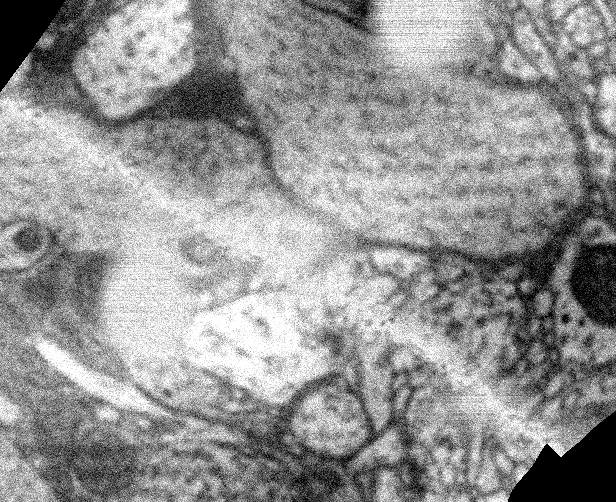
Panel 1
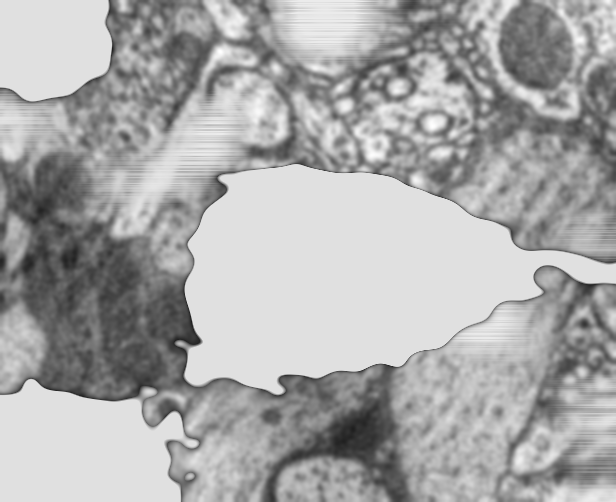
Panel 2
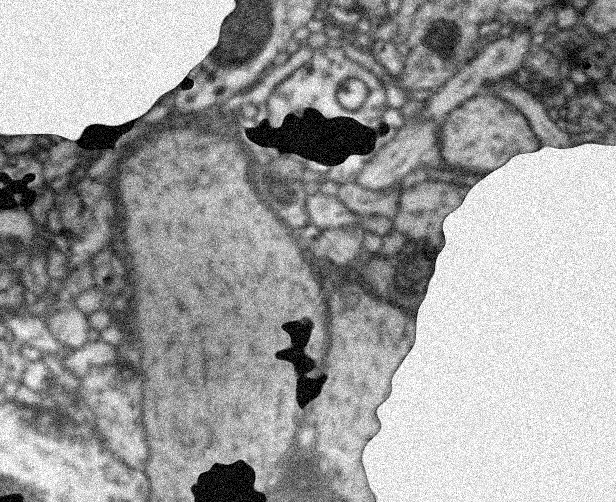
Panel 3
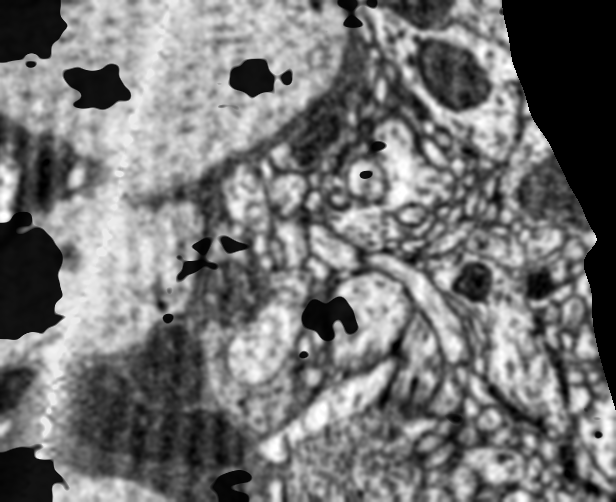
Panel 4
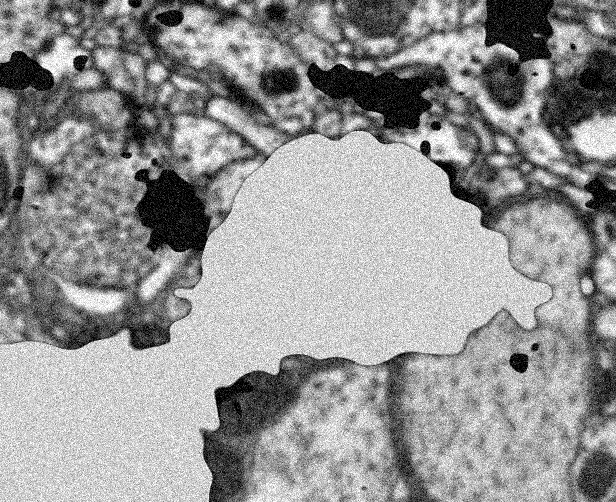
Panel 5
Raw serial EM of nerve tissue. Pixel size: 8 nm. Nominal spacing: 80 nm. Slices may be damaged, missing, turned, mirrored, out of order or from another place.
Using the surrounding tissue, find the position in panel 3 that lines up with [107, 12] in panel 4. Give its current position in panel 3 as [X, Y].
[167, 401]

